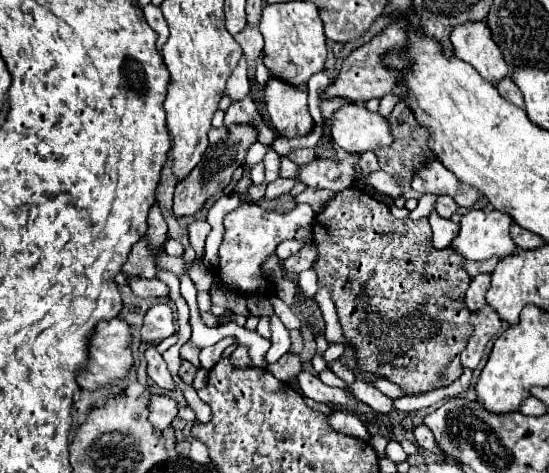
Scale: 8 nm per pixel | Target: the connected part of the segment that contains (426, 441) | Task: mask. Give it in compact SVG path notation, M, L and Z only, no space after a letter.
M418 425L418 427L414 429L414 435L416 435L416 441L418 441L418 445L420 445L422 449L432 451L432 453L436 453L436 455L444 455L444 451L438 449L432 431L430 431L426 425Z

